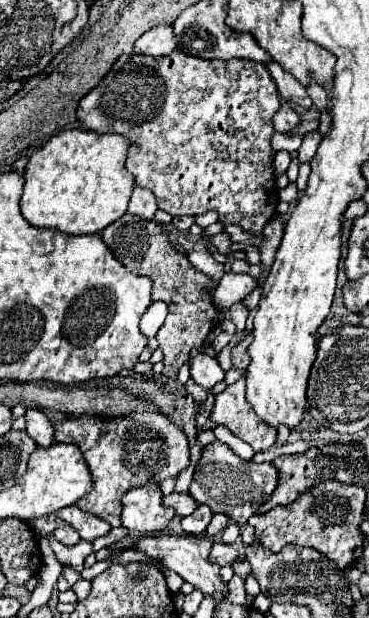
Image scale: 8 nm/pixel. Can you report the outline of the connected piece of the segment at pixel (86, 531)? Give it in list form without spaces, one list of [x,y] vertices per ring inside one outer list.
[[[77,505],[63,507],[63,509],[55,511],[55,515],[57,515],[59,519],[69,521],[69,523],[79,531],[80,537],[90,542],[106,535],[111,529],[109,523],[101,521],[101,519],[99,519],[97,515],[93,515],[93,513],[81,511]]]

